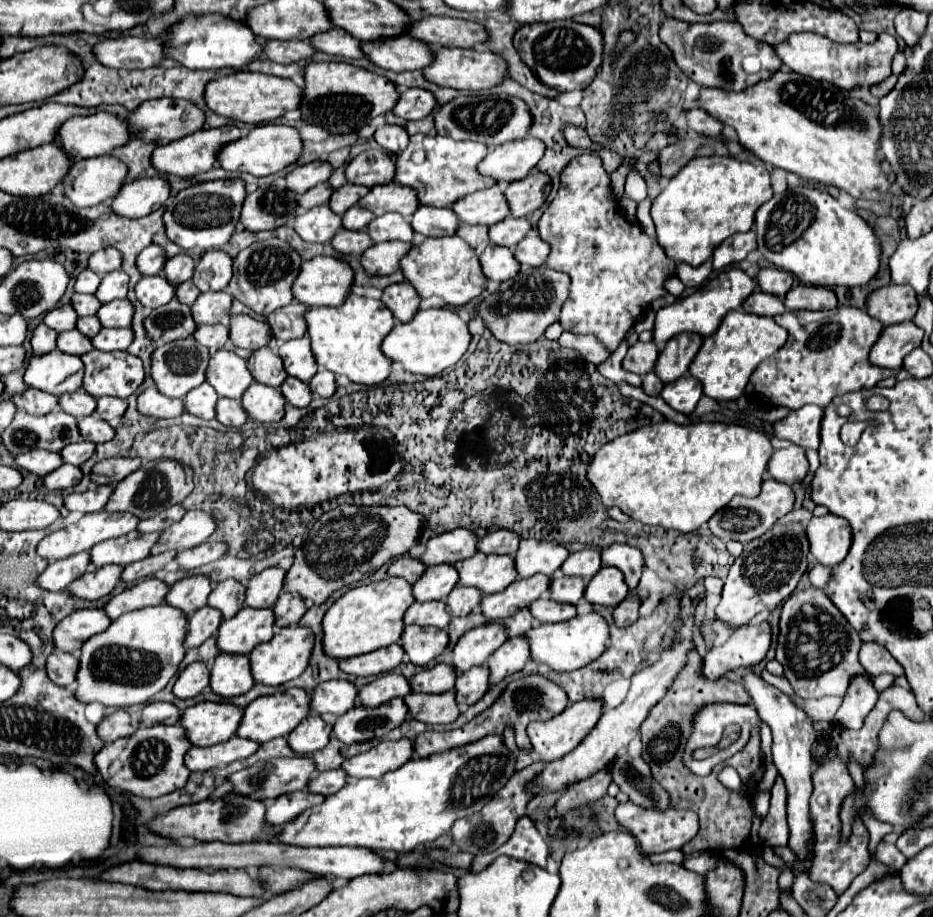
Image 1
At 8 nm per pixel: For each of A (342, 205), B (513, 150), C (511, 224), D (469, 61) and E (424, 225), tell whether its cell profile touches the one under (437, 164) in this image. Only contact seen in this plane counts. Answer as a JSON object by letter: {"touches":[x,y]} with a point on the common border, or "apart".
{"A":"apart","B":{"touches":[484,174]},"C":"apart","D":"apart","E":{"touches":[435,206]}}

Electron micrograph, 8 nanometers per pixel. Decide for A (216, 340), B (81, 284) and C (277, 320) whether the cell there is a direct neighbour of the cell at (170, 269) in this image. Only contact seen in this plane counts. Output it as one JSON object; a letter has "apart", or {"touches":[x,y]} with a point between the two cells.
{"A":"apart","B":"apart","C":"apart"}

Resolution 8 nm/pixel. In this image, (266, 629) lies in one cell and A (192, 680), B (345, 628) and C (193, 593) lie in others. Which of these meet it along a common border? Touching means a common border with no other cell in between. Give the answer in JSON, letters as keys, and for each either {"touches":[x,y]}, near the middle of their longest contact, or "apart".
{"A":"apart","B":"apart","C":"apart"}

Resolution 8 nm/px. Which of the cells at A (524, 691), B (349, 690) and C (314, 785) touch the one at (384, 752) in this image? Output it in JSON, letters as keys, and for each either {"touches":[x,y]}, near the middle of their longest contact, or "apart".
{"A":{"touches":[412,748]},"B":"apart","C":{"touches":[346,773]}}

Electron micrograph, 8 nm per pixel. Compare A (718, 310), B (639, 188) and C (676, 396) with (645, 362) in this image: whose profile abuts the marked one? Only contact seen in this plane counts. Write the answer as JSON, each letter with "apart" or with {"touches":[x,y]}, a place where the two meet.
{"A":{"touches":[655,345]},"B":"apart","C":"apart"}

